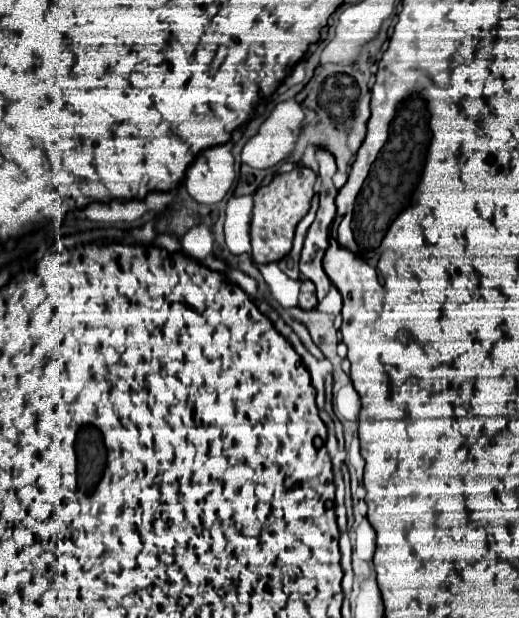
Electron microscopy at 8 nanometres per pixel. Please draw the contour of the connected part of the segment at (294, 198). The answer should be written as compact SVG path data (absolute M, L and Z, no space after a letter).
M303 164L285 174L275 174L267 186L255 192L255 206L251 218L251 256L257 264L277 262L291 250L291 240L295 226L309 212L309 202L313 198L313 184L317 174Z

